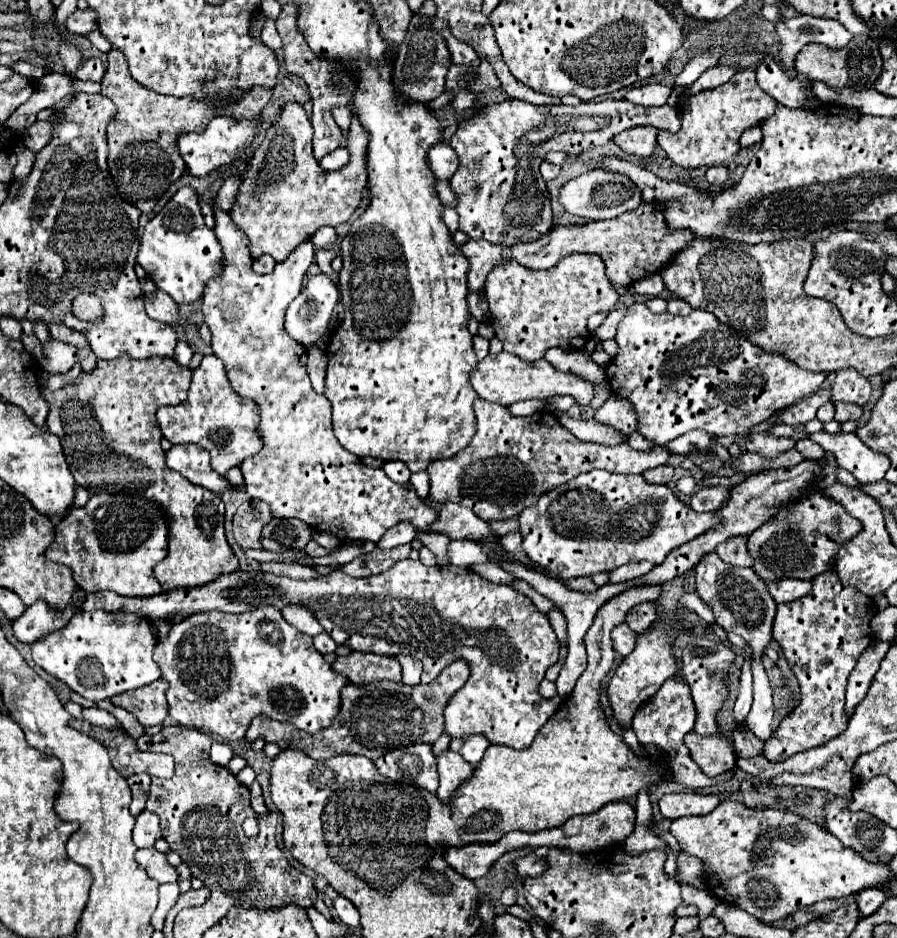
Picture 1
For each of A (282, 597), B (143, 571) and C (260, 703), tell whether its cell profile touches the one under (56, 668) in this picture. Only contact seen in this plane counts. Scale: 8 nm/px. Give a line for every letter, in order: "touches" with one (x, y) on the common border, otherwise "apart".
A: touches (118, 611)
B: apart
C: touches (155, 660)

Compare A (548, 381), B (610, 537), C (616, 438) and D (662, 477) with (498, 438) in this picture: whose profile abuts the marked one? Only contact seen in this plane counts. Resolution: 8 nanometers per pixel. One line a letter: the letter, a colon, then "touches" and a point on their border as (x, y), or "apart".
A: touches (494, 402)
B: touches (574, 478)
C: touches (580, 438)
D: touches (653, 467)

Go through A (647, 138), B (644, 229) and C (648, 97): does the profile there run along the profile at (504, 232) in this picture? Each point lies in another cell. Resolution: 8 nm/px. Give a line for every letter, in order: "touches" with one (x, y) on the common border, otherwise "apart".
A: touches (635, 126)
B: touches (512, 244)
C: touches (643, 106)

